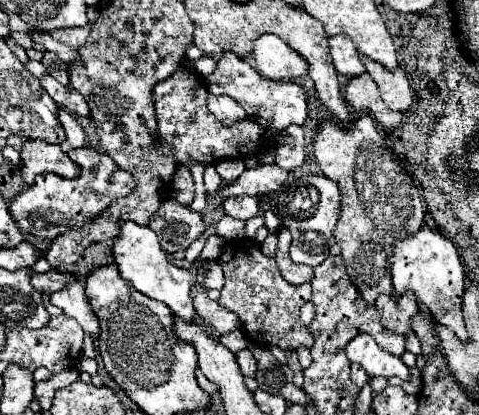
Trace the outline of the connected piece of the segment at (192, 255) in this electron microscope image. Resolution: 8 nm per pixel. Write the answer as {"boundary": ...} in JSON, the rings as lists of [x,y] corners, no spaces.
{"boundary":[[[205,235],[200,236],[196,239],[188,249],[185,250],[185,258],[189,262],[194,262],[199,259],[200,254],[205,246],[207,237]]]}

